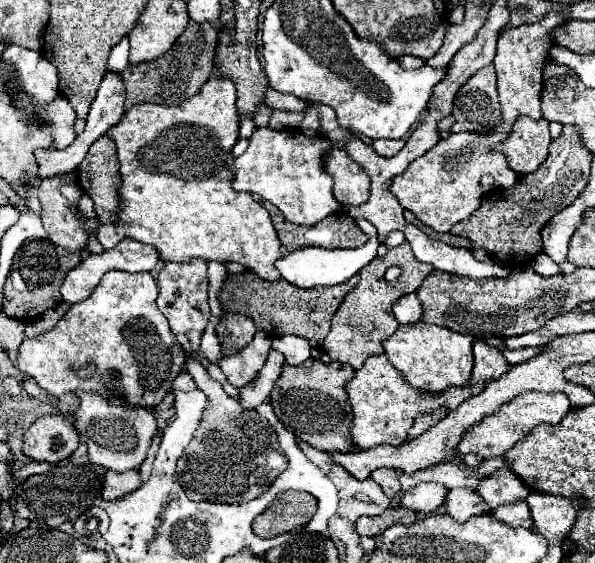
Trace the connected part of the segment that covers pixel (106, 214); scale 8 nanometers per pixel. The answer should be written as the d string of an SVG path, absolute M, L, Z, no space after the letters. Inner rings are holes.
M102 135L96 139L86 159L76 167L78 185L88 193L94 201L96 215L102 223L116 223L118 219L118 187L120 187L120 171L114 139Z

